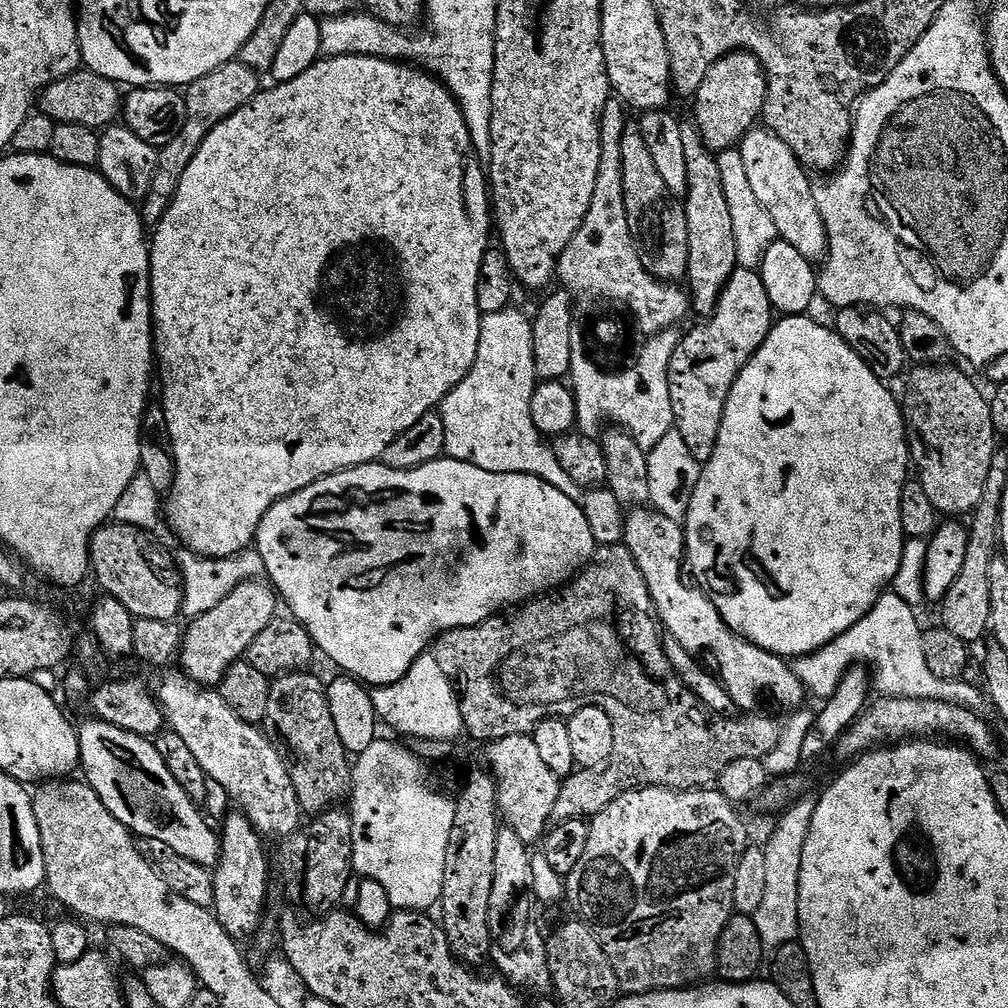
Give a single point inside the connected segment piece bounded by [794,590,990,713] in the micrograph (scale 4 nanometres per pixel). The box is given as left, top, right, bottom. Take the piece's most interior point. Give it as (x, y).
(888, 640)

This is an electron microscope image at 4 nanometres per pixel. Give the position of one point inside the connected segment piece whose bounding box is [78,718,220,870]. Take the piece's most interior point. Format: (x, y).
(126, 771)

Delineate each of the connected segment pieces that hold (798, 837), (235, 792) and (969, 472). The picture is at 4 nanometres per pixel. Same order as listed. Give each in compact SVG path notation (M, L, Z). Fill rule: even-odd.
M804 794L784 809L776 829L762 844L766 854L766 891L762 897L762 906L758 906L755 922L758 934L762 934L762 946L765 950L775 950L793 943L800 935L798 918L798 882L802 870L802 846L810 834L810 822L814 818L817 797Z
M179 671L176 672L162 677L160 685L154 688L154 695L160 707L164 709L167 727L186 741L186 747L194 753L194 758L198 758L208 778L214 779L226 790L231 803L244 813L244 817L255 826L261 837L294 835L300 828L302 813L298 798L294 794L294 786L290 782L290 774L278 750L257 725L242 722L242 718L238 718L238 714L234 714L234 710L226 706L219 691L198 685Z
M951 363L943 364L921 364L913 367L907 373L908 385L904 388L904 396L902 395L902 411L904 413L904 426L908 434L908 447L910 449L910 464L914 469L915 479L919 480L922 490L926 494L926 498L930 498L930 502L934 502L937 513L946 515L948 518L964 518L975 512L978 502L982 502L982 490L986 490L986 478L990 478L990 470L994 458L998 455L996 448L996 440L998 441L998 433L994 426L994 418L992 417L992 405L987 395L980 393L980 388L963 372L960 368L951 368Z

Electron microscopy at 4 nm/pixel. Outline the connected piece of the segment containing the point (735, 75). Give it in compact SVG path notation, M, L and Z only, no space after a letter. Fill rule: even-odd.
M731 52L723 56L702 78L702 86L694 93L696 117L694 123L704 144L717 154L735 149L747 132L757 127L764 115L768 79L759 58L753 52Z

